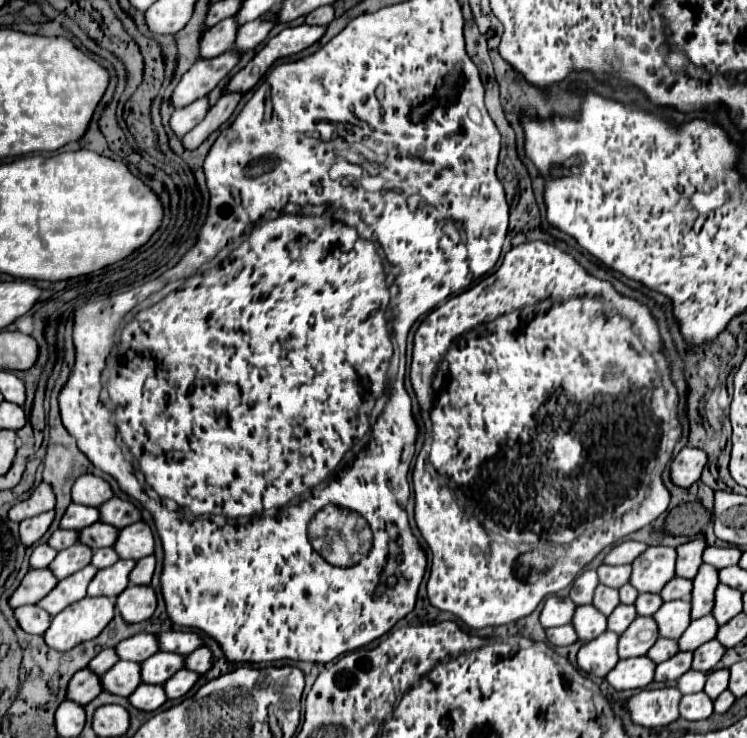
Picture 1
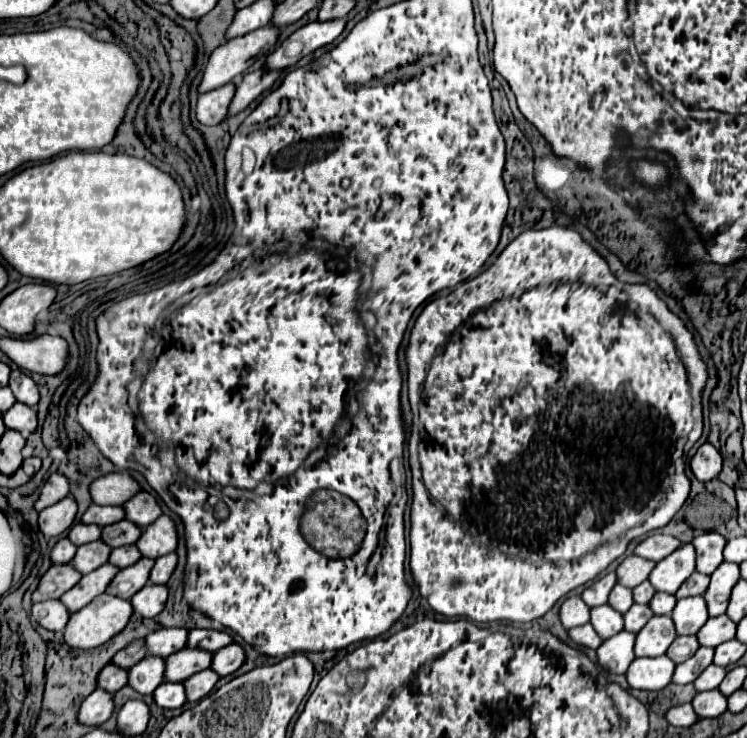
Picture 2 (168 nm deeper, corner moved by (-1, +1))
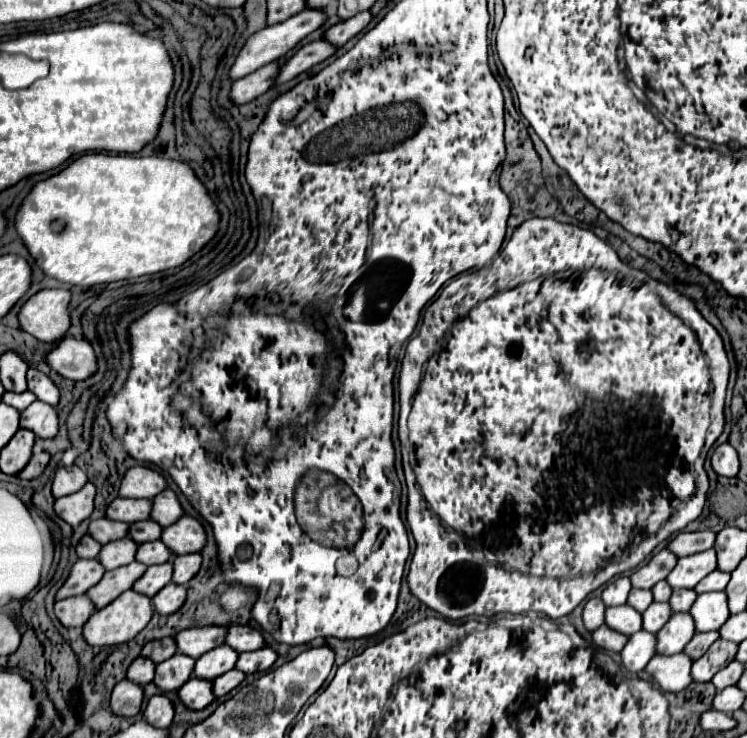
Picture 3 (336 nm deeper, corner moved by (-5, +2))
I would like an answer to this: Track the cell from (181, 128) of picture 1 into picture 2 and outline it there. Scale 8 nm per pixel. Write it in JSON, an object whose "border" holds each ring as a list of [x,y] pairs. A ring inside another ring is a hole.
{"border":[[[227,83],[215,91],[203,93],[197,99],[197,107],[195,107],[195,119],[201,125],[219,125],[227,113],[227,105],[231,103],[231,97],[235,93],[235,85]]]}

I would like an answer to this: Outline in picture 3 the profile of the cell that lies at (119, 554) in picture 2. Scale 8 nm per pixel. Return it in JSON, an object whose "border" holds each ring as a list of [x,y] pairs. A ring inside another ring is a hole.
{"border":[[[161,540],[141,544],[141,546],[139,546],[139,552],[137,552],[137,560],[143,562],[143,564],[149,564],[149,566],[151,566],[151,564],[163,564],[163,562],[167,562],[171,556],[173,556],[173,552],[171,552]]]}

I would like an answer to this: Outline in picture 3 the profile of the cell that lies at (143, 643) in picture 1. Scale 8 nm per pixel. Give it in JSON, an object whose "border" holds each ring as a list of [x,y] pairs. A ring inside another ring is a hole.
{"border":[[[203,626],[203,628],[183,630],[175,636],[175,640],[179,644],[179,652],[191,658],[199,658],[211,648],[223,646],[225,636],[227,636],[227,626]]]}

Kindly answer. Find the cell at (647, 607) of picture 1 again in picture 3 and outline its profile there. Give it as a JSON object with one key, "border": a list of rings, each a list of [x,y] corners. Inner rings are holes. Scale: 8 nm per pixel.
{"border":[[[689,588],[673,590],[673,596],[671,596],[671,608],[673,608],[673,612],[689,612],[693,602],[695,602],[695,598],[697,598],[695,590],[689,590]]]}

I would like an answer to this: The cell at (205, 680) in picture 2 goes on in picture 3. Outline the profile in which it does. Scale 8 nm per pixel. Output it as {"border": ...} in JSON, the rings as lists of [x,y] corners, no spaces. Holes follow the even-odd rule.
{"border":[[[237,668],[223,674],[223,676],[219,676],[219,678],[215,678],[215,696],[221,698],[221,696],[229,694],[231,690],[235,690],[243,682],[243,678],[245,678],[245,674],[241,670],[237,670]]]}

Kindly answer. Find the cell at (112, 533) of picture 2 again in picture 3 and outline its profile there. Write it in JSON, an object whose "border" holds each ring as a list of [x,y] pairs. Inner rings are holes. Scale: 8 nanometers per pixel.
{"border":[[[143,520],[143,522],[131,524],[129,536],[135,538],[135,540],[139,540],[139,544],[143,544],[143,542],[159,540],[161,532],[163,532],[163,526],[159,526],[155,520]]]}

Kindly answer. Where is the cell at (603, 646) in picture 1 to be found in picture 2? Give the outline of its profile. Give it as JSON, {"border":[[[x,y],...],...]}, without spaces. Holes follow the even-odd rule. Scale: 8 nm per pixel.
{"border":[[[621,631],[605,639],[597,649],[597,663],[609,673],[623,675],[629,663],[635,659],[633,641],[635,641],[635,633],[629,633],[629,631]]]}

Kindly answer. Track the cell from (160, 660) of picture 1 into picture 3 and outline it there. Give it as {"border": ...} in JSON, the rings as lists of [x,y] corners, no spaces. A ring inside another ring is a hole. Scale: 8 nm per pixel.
{"border":[[[227,644],[203,654],[201,658],[197,658],[195,664],[195,676],[197,678],[207,678],[207,680],[215,680],[217,676],[229,672],[235,668],[239,654],[229,648]]]}

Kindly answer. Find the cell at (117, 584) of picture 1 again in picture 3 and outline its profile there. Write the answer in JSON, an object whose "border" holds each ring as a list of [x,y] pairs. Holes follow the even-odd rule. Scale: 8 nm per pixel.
{"border":[[[157,564],[157,566],[149,566],[149,570],[137,580],[135,590],[143,592],[145,596],[155,596],[163,586],[167,586],[173,578],[173,564]]]}

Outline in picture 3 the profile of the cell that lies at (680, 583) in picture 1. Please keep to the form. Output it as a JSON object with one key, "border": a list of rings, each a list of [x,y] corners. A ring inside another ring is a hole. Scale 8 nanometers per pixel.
{"border":[[[715,570],[715,572],[711,572],[709,576],[705,576],[705,578],[695,586],[695,592],[703,594],[703,592],[713,592],[713,590],[725,590],[729,578],[731,578],[731,574]]]}

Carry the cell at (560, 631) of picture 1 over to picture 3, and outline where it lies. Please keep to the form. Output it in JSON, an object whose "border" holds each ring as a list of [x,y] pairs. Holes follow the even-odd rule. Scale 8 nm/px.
{"border":[[[601,626],[593,632],[593,642],[605,650],[611,650],[611,652],[621,652],[623,646],[629,642],[629,636],[621,634],[621,632],[615,632],[611,630],[609,626]]]}

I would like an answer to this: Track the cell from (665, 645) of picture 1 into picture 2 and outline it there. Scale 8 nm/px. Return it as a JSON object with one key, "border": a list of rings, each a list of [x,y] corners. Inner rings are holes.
{"border":[[[689,635],[689,637],[675,637],[675,641],[669,645],[667,649],[667,657],[673,661],[673,663],[683,663],[687,657],[691,657],[695,651],[699,649],[699,643],[695,641],[695,635]]]}

